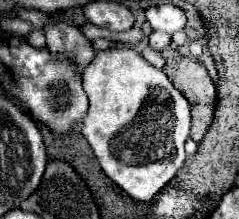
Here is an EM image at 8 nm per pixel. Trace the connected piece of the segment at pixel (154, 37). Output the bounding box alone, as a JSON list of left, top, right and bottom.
[148,32,170,50]

